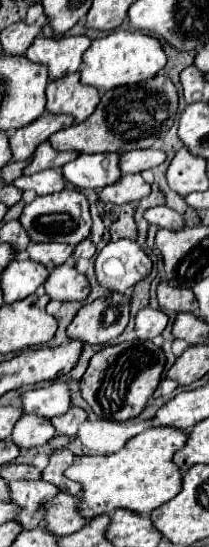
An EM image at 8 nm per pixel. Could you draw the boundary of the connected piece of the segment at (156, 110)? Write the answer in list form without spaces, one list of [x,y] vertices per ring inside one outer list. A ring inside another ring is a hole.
[[[155,76],[155,78],[139,82],[135,86],[119,86],[117,90],[109,90],[101,96],[99,106],[85,122],[73,124],[65,130],[55,132],[49,138],[51,144],[43,142],[35,150],[31,164],[23,170],[23,174],[29,176],[29,174],[35,174],[35,172],[41,172],[47,168],[63,166],[77,156],[75,152],[79,152],[79,154],[99,154],[99,152],[125,154],[129,150],[151,148],[155,144],[155,140],[161,136],[161,132],[165,132],[173,126],[175,116],[177,116],[177,104],[179,104],[177,90],[175,90],[173,82],[165,76]],[[67,150],[75,150],[75,152],[67,152]]]

